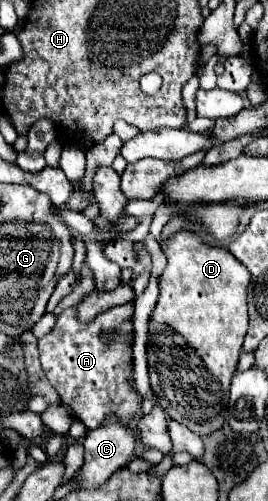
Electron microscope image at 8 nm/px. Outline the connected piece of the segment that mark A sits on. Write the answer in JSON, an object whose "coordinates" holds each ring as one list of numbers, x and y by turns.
{"coordinates":[[125,303,89,323,77,321,75,309,65,309,53,331,39,339,47,379,89,431,101,427,109,415,119,415,129,425,141,413,141,397,133,391,133,333,133,303]]}

